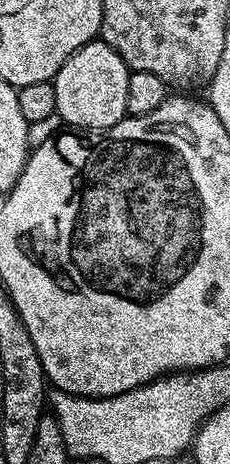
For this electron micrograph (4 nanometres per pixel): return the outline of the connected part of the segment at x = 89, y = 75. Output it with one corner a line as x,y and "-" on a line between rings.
96,40
85,44
77,52
73,52
73,56
69,56
69,60
65,60
65,64
55,73
53,85
57,92
57,104
55,105
55,113
59,115
64,123
67,122
68,127
78,128
83,132
93,130
108,130
113,124
117,124
122,118
128,117
125,108
125,92
129,89
129,76
131,71
128,70
125,60
121,60
121,56
113,48
109,48
106,42

